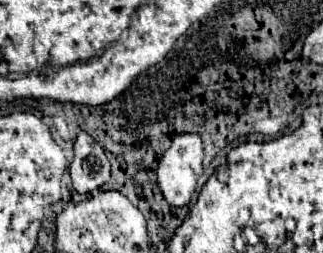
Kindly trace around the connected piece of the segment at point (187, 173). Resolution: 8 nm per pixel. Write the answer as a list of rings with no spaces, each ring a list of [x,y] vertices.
[[[182,133],[172,139],[170,149],[162,155],[156,169],[158,187],[172,207],[190,203],[202,173],[202,159],[204,145],[198,133]]]

